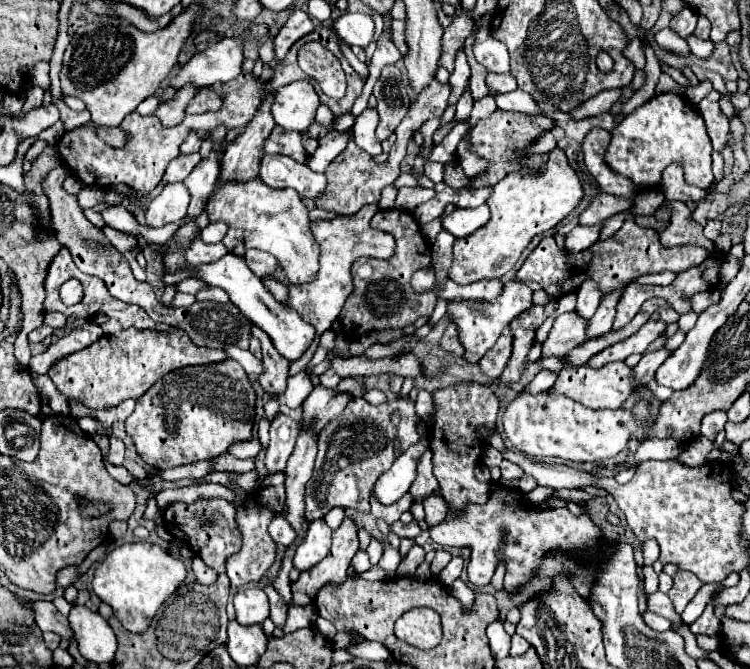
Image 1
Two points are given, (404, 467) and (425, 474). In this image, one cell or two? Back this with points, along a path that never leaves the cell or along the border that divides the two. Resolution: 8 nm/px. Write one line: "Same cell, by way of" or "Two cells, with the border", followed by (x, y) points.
Two cells, with the border (409, 492), (410, 487), (412, 486), (412, 481), (414, 481), (417, 475), (418, 459), (429, 448)

